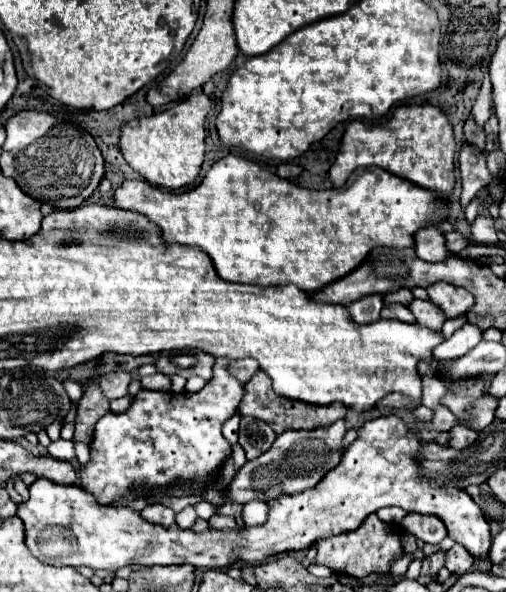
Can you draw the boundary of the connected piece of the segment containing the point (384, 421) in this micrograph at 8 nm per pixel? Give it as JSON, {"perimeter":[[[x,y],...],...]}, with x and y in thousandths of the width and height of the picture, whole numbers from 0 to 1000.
{"perimeter":[[[783,699],[751,703],[731,713],[723,713],[708,726],[708,740],[688,753],[688,760],[676,770],[672,787],[652,794],[644,807],[621,821],[617,828],[601,828],[581,838],[557,838],[530,851],[534,868],[530,878],[518,889],[482,892],[482,895],[407,895],[395,902],[383,902],[379,895],[360,895],[352,889],[344,892],[320,892],[304,889],[289,878],[281,878],[277,865],[265,865],[257,858],[225,858],[225,855],[202,855],[178,831],[162,828],[150,818],[111,818],[91,807],[71,811],[55,821],[59,841],[36,851],[36,875],[47,882],[51,899],[51,922],[55,929],[91,953],[103,956],[178,956],[186,963],[209,959],[209,963],[233,963],[249,953],[257,953],[265,943],[273,953],[304,956],[304,953],[379,953],[395,963],[435,963],[443,956],[455,956],[466,946],[482,946],[490,953],[522,949],[526,943],[573,932],[573,929],[597,929],[621,919],[632,909],[652,909],[660,902],[676,902],[684,895],[700,895],[727,868],[759,858],[759,855],[787,855],[802,865],[826,865],[826,868],[854,868],[870,875],[897,916],[913,919],[933,939],[960,943],[968,929],[968,889],[949,861],[949,855],[921,834],[921,828],[909,824],[885,824],[885,821],[854,821],[850,807],[842,807],[830,797],[830,764],[834,764],[838,743],[830,733],[806,726],[802,713],[787,706]]]}

